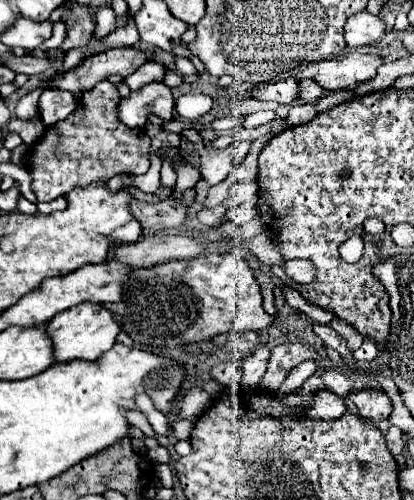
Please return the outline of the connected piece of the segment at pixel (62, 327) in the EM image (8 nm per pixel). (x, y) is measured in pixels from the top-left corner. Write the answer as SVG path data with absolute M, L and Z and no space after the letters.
M77 304L61 314L57 314L53 320L47 322L45 330L49 332L53 340L53 350L55 350L55 362L69 362L75 358L81 360L97 360L103 352L107 352L119 334L119 326L113 320L113 314L103 308L101 304Z

